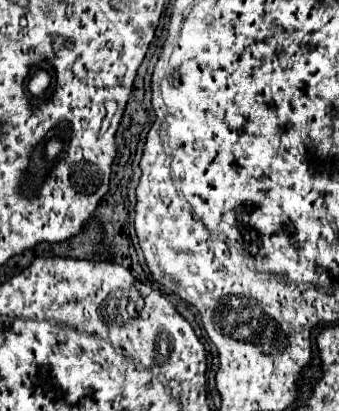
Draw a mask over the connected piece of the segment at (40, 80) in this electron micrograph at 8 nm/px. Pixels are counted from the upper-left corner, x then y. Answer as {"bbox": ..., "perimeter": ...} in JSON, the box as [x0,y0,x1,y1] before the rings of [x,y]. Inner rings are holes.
{"bbox":[28,70,50,96],"perimeter":[[[38,70],[38,72],[32,76],[32,80],[30,80],[30,84],[28,84],[28,90],[30,90],[32,96],[40,96],[48,86],[50,86],[50,76],[48,76],[48,72],[46,72],[46,70]]]}

